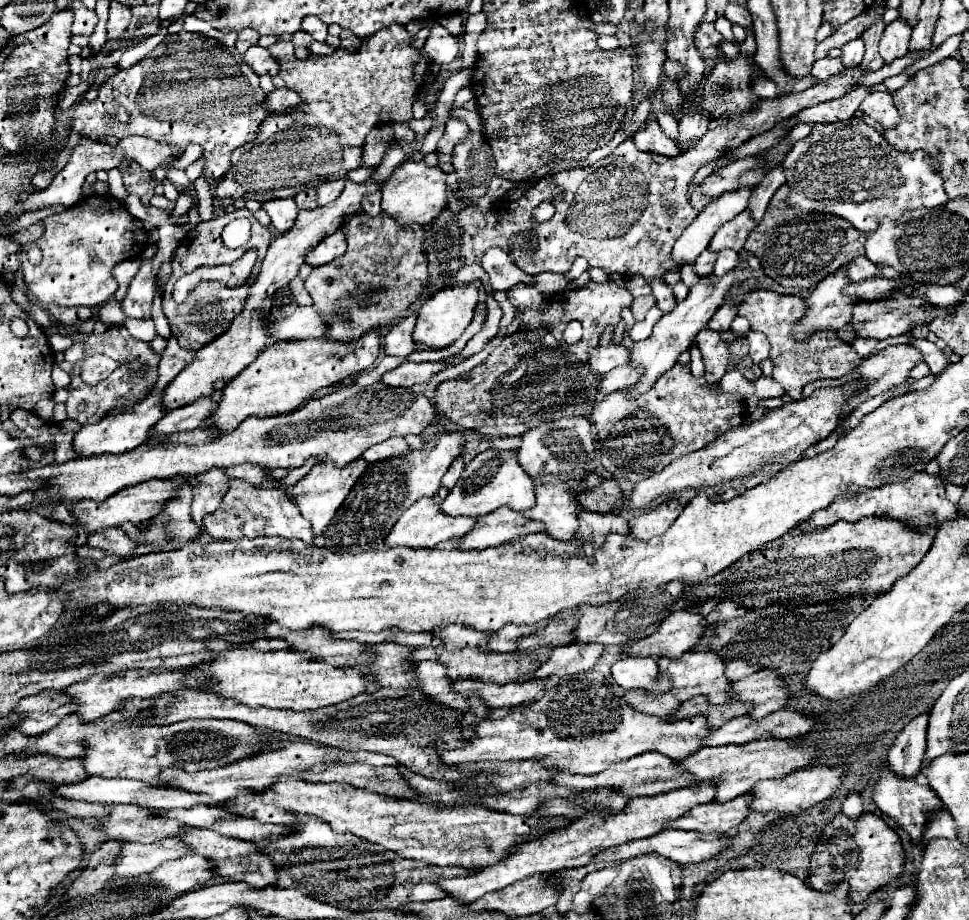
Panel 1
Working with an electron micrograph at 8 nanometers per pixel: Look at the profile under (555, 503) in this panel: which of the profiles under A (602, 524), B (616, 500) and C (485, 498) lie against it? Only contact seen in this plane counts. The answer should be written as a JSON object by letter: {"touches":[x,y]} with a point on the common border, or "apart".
{"A":{"touches":[577,521]},"B":{"touches":[577,499]},"C":{"touches":[534,496]}}

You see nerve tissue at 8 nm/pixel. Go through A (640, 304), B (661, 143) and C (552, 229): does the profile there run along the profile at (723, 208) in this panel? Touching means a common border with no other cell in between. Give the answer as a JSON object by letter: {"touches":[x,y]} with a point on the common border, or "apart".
{"A":"apart","B":"apart","C":{"touches":[677,239]}}

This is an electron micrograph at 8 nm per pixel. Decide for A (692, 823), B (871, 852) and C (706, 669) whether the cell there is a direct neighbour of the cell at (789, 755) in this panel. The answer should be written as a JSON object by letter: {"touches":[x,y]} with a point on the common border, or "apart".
{"A":{"touches":[730,799]},"B":"apart","C":"apart"}

